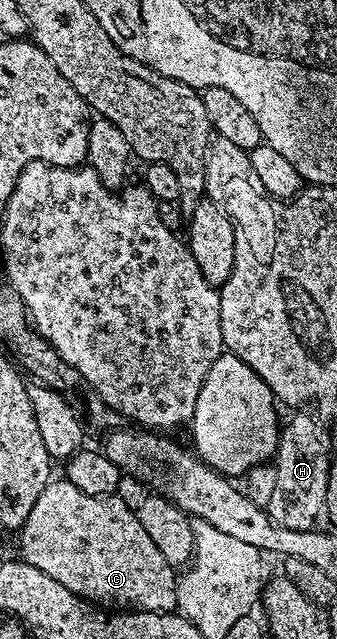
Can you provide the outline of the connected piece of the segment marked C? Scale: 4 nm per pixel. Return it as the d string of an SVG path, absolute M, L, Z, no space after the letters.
M66 480L49 481L48 487L38 496L30 516L26 516L18 531L23 561L36 566L50 580L58 580L62 588L70 588L79 598L87 598L104 608L119 608L124 612L172 612L177 609L176 587L178 574L166 556L158 550L158 544L150 538L140 523L137 511L132 510L120 496L92 496L82 492Z

